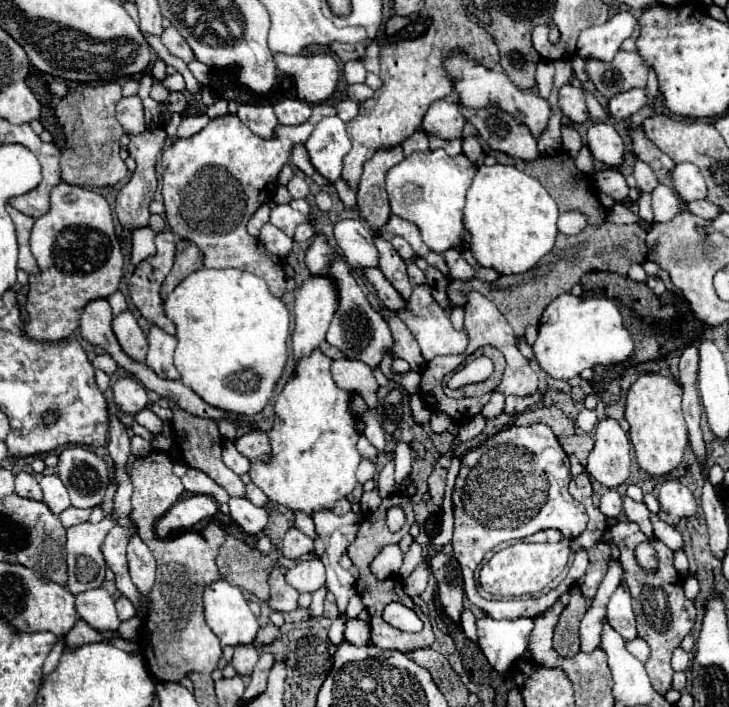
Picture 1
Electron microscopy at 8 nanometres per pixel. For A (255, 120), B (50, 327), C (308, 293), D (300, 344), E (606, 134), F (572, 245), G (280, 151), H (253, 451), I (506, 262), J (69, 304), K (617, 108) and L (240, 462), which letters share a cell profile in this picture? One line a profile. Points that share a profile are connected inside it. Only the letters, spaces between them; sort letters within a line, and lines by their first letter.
A
B J
C D
E
F
G
H
I
K
L

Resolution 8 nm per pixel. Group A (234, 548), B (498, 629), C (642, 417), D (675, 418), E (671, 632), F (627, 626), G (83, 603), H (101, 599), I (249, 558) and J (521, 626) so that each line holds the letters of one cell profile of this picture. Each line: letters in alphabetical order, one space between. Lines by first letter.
A I
B J
C D
E
F
G H

